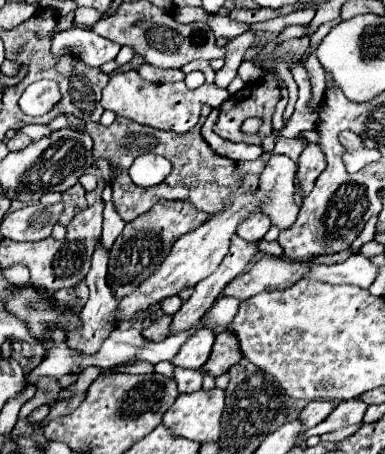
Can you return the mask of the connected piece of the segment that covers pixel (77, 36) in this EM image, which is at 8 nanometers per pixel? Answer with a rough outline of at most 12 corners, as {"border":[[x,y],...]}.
{"border":[[93,30],[57,32],[55,56],[75,54],[89,66],[115,60],[119,44]]}

